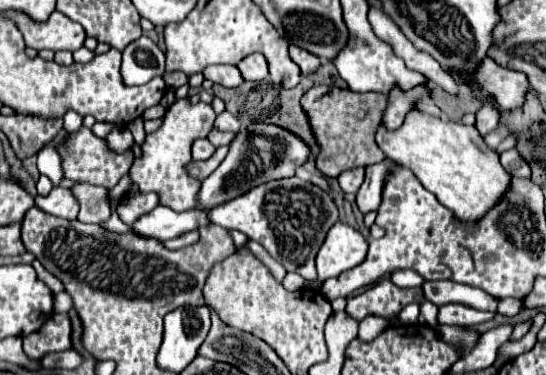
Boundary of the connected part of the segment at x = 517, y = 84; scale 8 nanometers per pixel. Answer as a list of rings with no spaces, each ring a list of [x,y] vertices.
[[[486,58],[476,70],[476,82],[490,94],[494,94],[498,106],[504,112],[512,108],[520,108],[524,104],[524,96],[530,90],[528,78],[522,72],[504,68],[496,64],[492,58]]]

